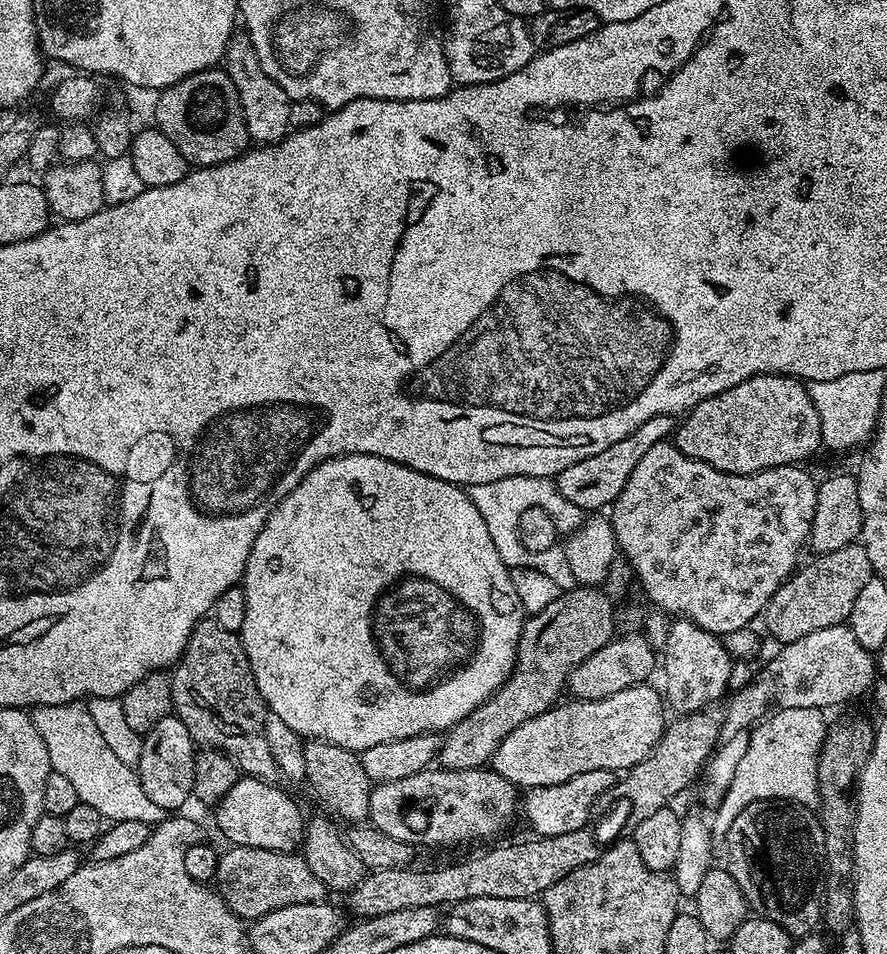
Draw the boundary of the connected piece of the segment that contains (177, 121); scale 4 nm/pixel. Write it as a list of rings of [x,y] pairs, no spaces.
[[[223,67],[207,68],[190,74],[179,80],[174,86],[163,89],[157,96],[160,97],[156,100],[155,127],[159,128],[162,134],[166,134],[166,138],[170,138],[174,146],[178,146],[178,151],[182,153],[182,158],[186,158],[188,165],[209,168],[215,164],[233,160],[235,156],[248,151],[250,141],[246,130],[246,118],[238,102],[238,90],[234,90],[234,82],[230,82]]]

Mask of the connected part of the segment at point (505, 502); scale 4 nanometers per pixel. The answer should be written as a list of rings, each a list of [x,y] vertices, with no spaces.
[[[511,476],[510,478],[498,478],[498,482],[482,482],[481,484],[469,484],[466,491],[470,502],[474,502],[478,514],[482,514],[482,522],[486,522],[486,530],[490,530],[490,542],[494,542],[494,550],[498,550],[498,558],[509,570],[525,567],[526,553],[522,542],[518,542],[518,518],[522,518],[525,510],[530,506],[538,506],[546,510],[558,521],[561,533],[571,534],[584,523],[586,519],[585,509],[574,506],[574,502],[566,502],[551,479],[542,476]]]

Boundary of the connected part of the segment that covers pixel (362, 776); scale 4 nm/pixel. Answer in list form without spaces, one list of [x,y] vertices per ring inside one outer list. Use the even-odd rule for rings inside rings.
[[[309,739],[305,741],[305,783],[309,784],[317,798],[347,823],[363,823],[369,814],[370,794],[373,784],[363,769],[359,755],[348,748],[328,741]]]

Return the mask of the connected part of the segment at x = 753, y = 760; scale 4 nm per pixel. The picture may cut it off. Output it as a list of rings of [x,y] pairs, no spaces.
[[[782,708],[773,713],[768,721],[763,721],[764,728],[756,726],[751,729],[748,749],[738,762],[728,792],[715,813],[720,826],[734,822],[739,812],[755,800],[819,805],[818,758],[824,744],[825,713],[819,708]]]

